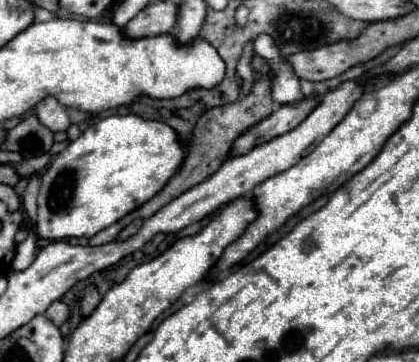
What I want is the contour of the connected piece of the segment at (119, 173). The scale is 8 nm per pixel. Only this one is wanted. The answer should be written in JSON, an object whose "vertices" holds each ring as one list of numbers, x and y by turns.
{"vertices":[[135,114,107,116,101,122,89,126,77,140,73,140,53,158,47,172,43,174,37,196,37,236,45,240,95,236,99,230,115,224,125,214,151,200,177,172,183,152,185,150,177,142,177,134,171,126,155,120,143,120]]}

